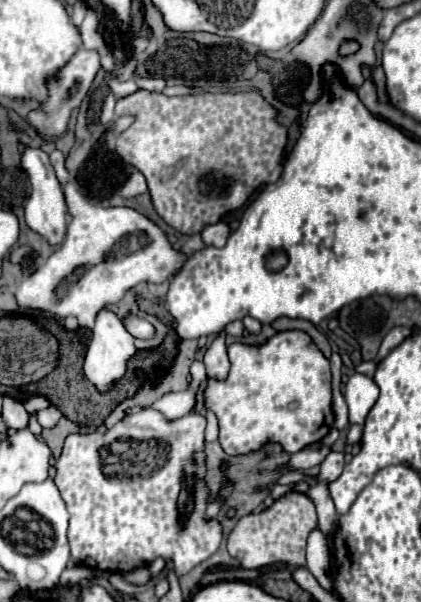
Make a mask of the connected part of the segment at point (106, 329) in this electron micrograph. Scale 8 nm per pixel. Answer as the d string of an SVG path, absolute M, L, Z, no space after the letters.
M101 309L101 313L97 313L95 319L95 327L93 327L93 339L89 343L87 349L87 357L85 357L85 377L99 389L99 391L107 391L115 381L119 381L125 375L127 369L127 361L135 355L135 345L133 345L133 335L125 329L123 319L109 311L109 309Z

